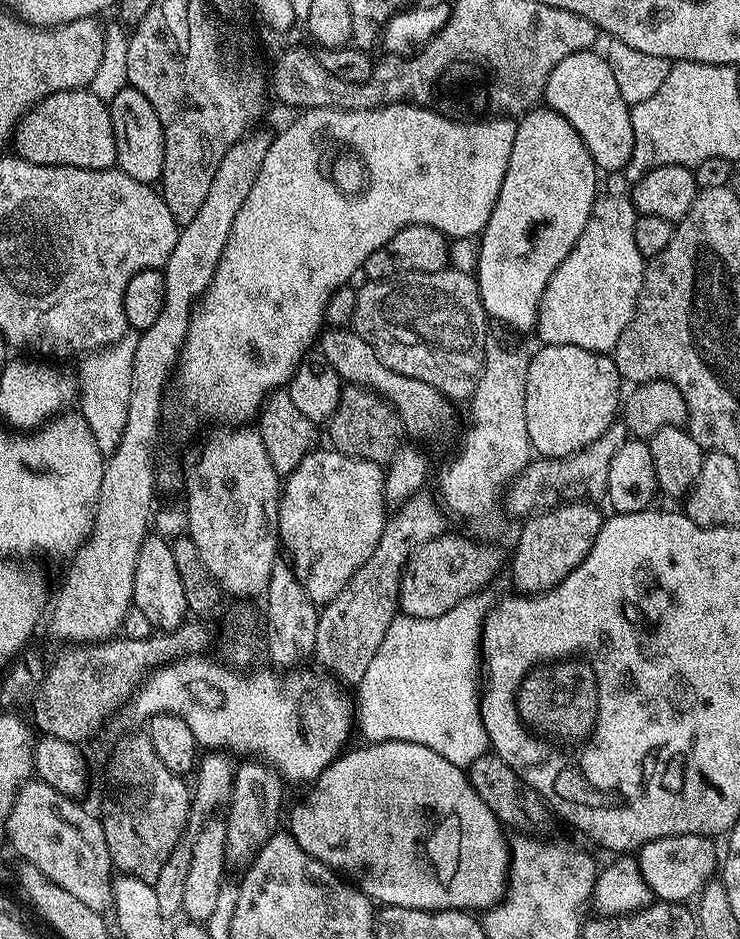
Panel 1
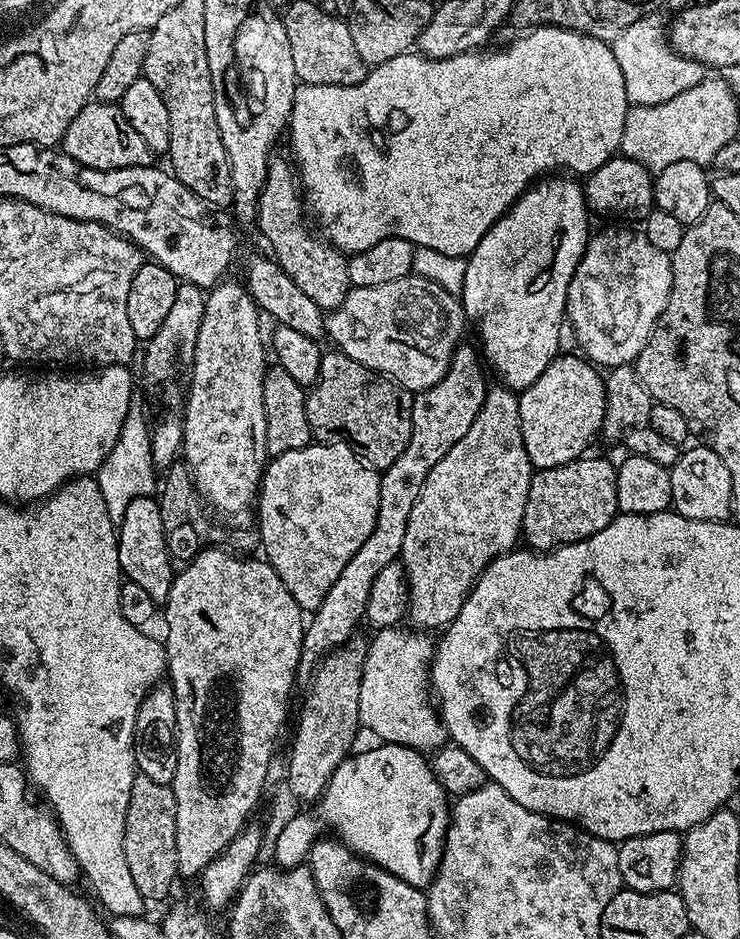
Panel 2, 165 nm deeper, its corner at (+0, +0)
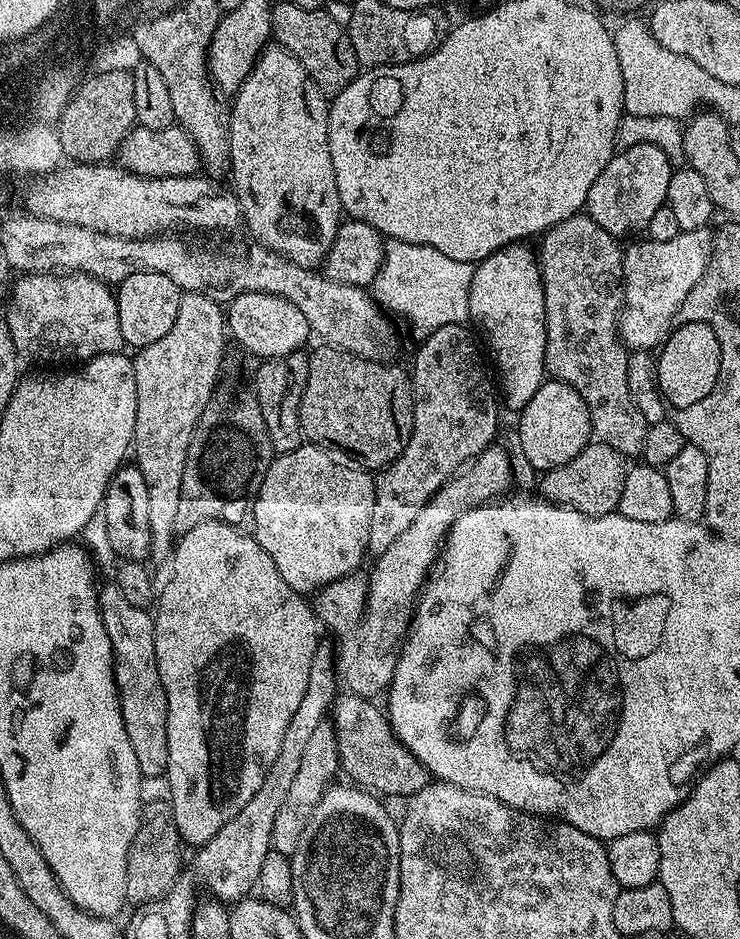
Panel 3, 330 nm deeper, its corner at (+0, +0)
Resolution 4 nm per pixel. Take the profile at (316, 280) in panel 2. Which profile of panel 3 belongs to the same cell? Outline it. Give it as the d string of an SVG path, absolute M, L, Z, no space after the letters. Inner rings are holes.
M269 46L264 49L256 58L256 64L249 70L247 78L240 81L240 87L234 93L236 101L230 104L230 115L228 118L228 137L230 138L230 158L228 166L230 169L231 187L236 194L236 200L240 203L240 215L243 227L248 227L248 232L252 235L251 239L264 248L272 252L282 254L282 258L290 258L290 262L298 262L298 266L303 268L315 269L323 265L325 256L328 255L330 246L334 242L334 234L338 234L342 223L342 209L340 207L340 195L336 185L336 175L334 174L334 162L330 158L330 146L328 145L328 110L329 101L323 92L318 90L318 86L306 74L302 62L294 58L279 46Z

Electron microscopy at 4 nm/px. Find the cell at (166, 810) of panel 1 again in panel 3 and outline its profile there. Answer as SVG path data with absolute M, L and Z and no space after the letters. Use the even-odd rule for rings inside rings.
M167 799L152 800L143 805L140 829L128 851L127 903L132 906L161 900L182 875L180 869L180 831L174 822L172 805Z

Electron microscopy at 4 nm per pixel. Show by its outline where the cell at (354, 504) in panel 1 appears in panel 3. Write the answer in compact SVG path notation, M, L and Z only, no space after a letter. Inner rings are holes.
M305 442L293 452L285 452L273 459L256 493L250 524L256 527L256 540L262 550L274 558L274 566L278 566L278 574L282 574L286 586L301 594L312 594L361 567L360 559L368 552L375 485L373 473L369 469L327 446Z

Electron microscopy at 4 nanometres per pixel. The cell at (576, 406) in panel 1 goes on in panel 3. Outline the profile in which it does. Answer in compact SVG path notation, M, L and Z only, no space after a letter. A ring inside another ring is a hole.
M555 378L545 379L538 394L534 394L534 398L530 398L523 412L519 413L518 420L518 447L529 459L530 465L540 474L570 462L593 439L590 410L586 402L582 402L582 394L578 394L574 386Z

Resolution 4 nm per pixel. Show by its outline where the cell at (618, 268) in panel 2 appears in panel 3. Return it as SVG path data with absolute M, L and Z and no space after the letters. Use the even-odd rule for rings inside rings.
M699 228L698 230L690 230L689 232L680 231L677 236L670 238L670 242L658 242L647 238L641 239L641 244L627 245L624 248L624 295L626 303L620 314L620 338L624 341L624 347L629 350L656 350L660 345L668 339L669 332L673 331L676 312L682 306L682 302L686 302L686 294L690 294L690 290L694 290L694 286L701 280L702 274L708 265L708 258L712 254L712 242L714 236L708 228Z

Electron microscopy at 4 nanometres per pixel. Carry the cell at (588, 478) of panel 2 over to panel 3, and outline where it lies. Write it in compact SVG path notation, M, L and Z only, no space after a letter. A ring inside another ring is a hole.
M589 442L570 462L543 473L538 480L538 492L550 504L560 504L591 516L609 516L620 507L625 471L626 460L618 450Z

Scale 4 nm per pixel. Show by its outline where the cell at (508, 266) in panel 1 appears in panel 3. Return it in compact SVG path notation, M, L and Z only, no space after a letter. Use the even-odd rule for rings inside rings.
M527 243L508 244L502 250L490 254L472 270L470 298L468 299L468 320L476 323L475 331L484 332L492 360L500 371L498 392L502 404L513 414L523 412L524 407L538 394L546 379L544 359L546 358L546 314L544 313L544 291L540 285L540 261L537 253L528 249Z

